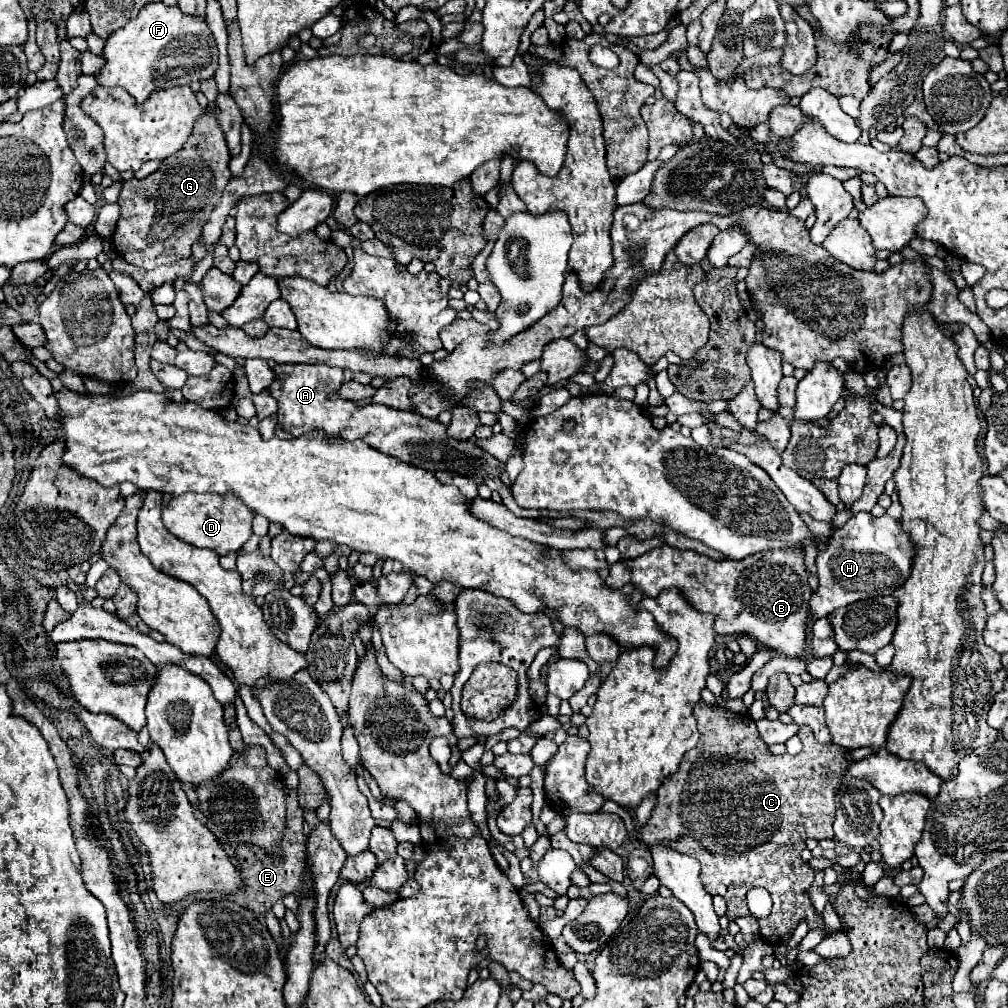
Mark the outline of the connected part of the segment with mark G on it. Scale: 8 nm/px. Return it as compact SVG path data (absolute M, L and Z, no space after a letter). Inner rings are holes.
M209 108L195 120L189 140L179 152L161 162L161 168L143 180L123 182L119 194L121 216L113 236L113 248L129 264L153 270L161 264L177 262L177 258L189 258L191 246L201 236L203 224L219 204L225 186L231 180L229 148L225 134L217 120L219 108Z

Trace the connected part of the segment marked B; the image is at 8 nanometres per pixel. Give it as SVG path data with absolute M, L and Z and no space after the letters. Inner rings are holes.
M665 544L665 546L661 546L661 548L653 548L653 550L645 552L645 554L637 556L637 558L633 558L633 560L619 560L619 562L623 562L625 566L629 566L629 570L631 570L631 584L635 586L635 590L641 590L643 596L653 598L653 596L657 596L661 590L679 588L679 590L685 594L685 598L691 598L691 604L693 604L697 610L715 614L715 616L717 616L717 620L715 620L715 630L717 630L717 634L745 634L745 636L751 636L751 638L755 638L761 646L765 646L765 648L769 648L769 650L773 650L773 652L777 652L777 654L783 654L783 656L787 656L787 658L803 658L805 652L807 652L807 622L809 622L809 598L811 598L811 590L809 590L809 584L807 584L809 574L807 574L805 564L803 564L803 550L793 550L793 554L781 552L781 550L771 550L771 552L753 554L753 556L747 556L747 558L743 558L743 560L733 562L733 560L711 560L709 556L701 556L701 554L693 552L693 550L677 550L677 548L671 548L671 546Z

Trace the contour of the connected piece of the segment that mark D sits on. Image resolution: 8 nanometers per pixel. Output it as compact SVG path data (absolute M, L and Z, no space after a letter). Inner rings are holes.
M181 494L181 498L171 498L163 506L163 522L177 538L197 548L211 548L219 556L243 548L253 536L251 520L251 510L245 510L237 498L217 498L217 494Z

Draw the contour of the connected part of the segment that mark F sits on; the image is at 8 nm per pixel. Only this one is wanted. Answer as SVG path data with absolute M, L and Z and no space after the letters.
M155 2L105 40L101 58L105 64L93 74L95 80L101 86L121 86L137 102L145 102L159 88L211 78L217 68L217 44L203 20L183 14L177 6Z

